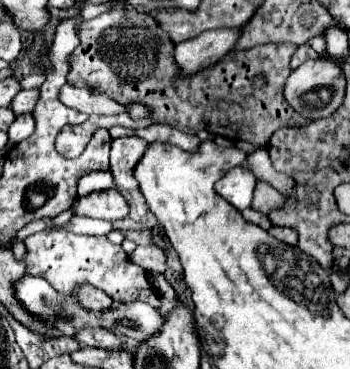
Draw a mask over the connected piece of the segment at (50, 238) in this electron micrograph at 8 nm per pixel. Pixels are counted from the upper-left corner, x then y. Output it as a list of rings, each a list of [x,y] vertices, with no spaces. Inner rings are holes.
[[[39,232],[25,238],[27,274],[41,276],[59,290],[59,294],[73,294],[79,286],[91,284],[115,302],[143,300],[151,306],[161,306],[161,298],[151,284],[151,276],[145,268],[131,262],[121,246],[111,244],[105,236],[77,236],[69,232]]]

